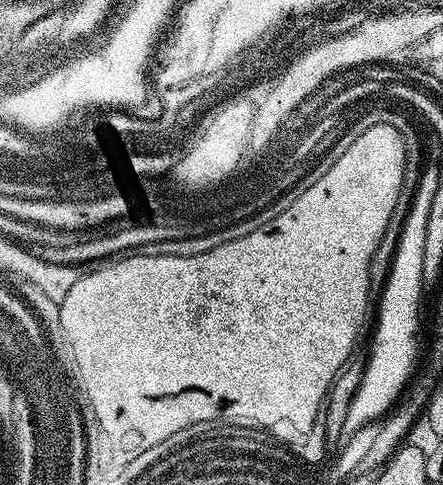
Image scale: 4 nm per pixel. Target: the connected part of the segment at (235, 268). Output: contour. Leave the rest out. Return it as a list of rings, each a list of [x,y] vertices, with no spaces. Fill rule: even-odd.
[[[376,124],[361,134],[344,151],[340,160],[331,162],[309,185],[299,189],[288,212],[280,212],[276,220],[256,228],[256,232],[248,232],[248,236],[240,236],[240,240],[220,244],[220,248],[212,248],[212,252],[200,252],[200,256],[148,256],[134,252],[129,256],[115,257],[91,269],[94,270],[91,274],[79,276],[76,284],[68,290],[68,296],[60,300],[58,318],[62,321],[62,330],[66,333],[72,355],[80,360],[84,386],[91,389],[90,399],[99,428],[103,434],[114,438],[114,446],[145,453],[160,441],[168,440],[176,432],[190,428],[201,419],[218,420],[222,412],[228,416],[252,418],[256,424],[268,424],[267,432],[273,428],[279,434],[278,442],[282,444],[287,438],[299,439],[300,432],[309,428],[308,418],[313,418],[310,410],[327,401],[336,372],[342,370],[354,354],[358,333],[366,322],[366,309],[372,306],[369,265],[396,208],[405,168],[406,146],[402,134],[390,124]]]

